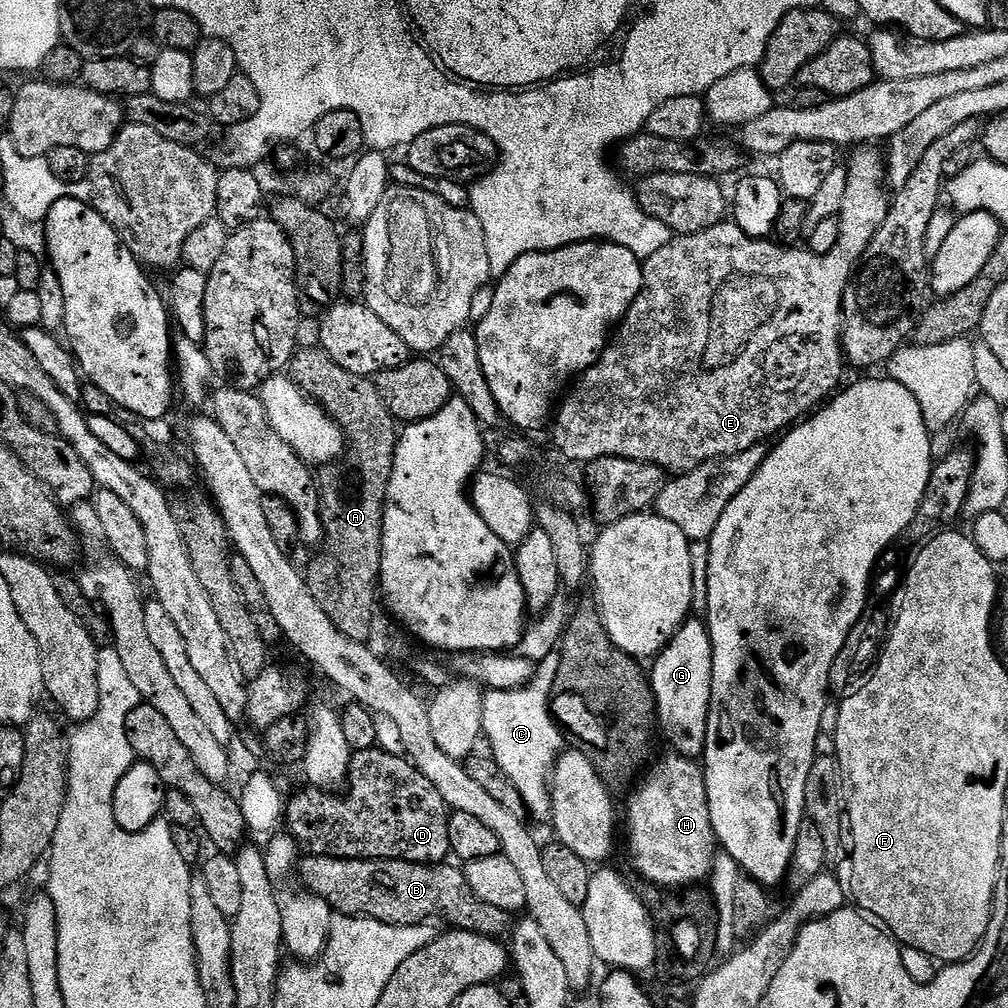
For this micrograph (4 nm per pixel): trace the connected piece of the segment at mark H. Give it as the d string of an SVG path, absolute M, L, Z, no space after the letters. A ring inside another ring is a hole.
M668 754L665 760L660 760L652 769L647 769L648 777L641 782L636 788L636 793L628 800L628 856L632 859L632 868L641 876L642 879L648 880L649 885L655 886L661 890L684 890L689 886L696 886L699 880L704 880L712 872L712 851L717 851L718 841L716 833L712 830L710 822L710 810L708 809L708 795L704 785L703 767L695 759L679 754Z

